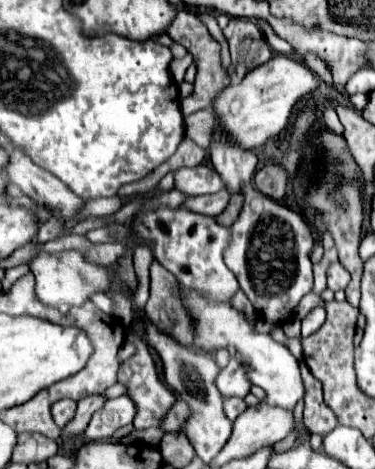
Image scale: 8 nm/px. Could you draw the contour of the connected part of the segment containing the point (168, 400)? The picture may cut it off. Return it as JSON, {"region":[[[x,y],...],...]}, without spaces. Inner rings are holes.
{"region":[[[128,333],[128,339],[134,341],[134,345],[136,345],[136,355],[122,363],[118,381],[128,387],[128,395],[134,397],[134,403],[138,405],[138,417],[134,419],[134,429],[138,429],[138,431],[144,431],[144,429],[148,429],[148,427],[160,429],[160,425],[162,425],[166,413],[168,413],[168,411],[174,407],[174,403],[176,403],[176,393],[160,381],[160,377],[158,377],[158,373],[156,373],[154,359],[150,357],[148,345],[144,343],[144,339],[142,339],[140,335],[132,335],[132,333]]]}

